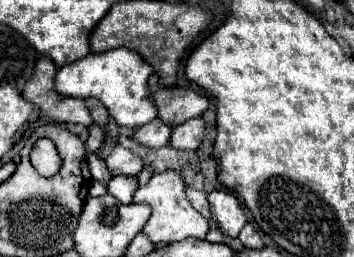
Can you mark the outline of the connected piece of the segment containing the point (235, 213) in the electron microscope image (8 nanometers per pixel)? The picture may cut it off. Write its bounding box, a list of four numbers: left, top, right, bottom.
[208,190,246,238]

